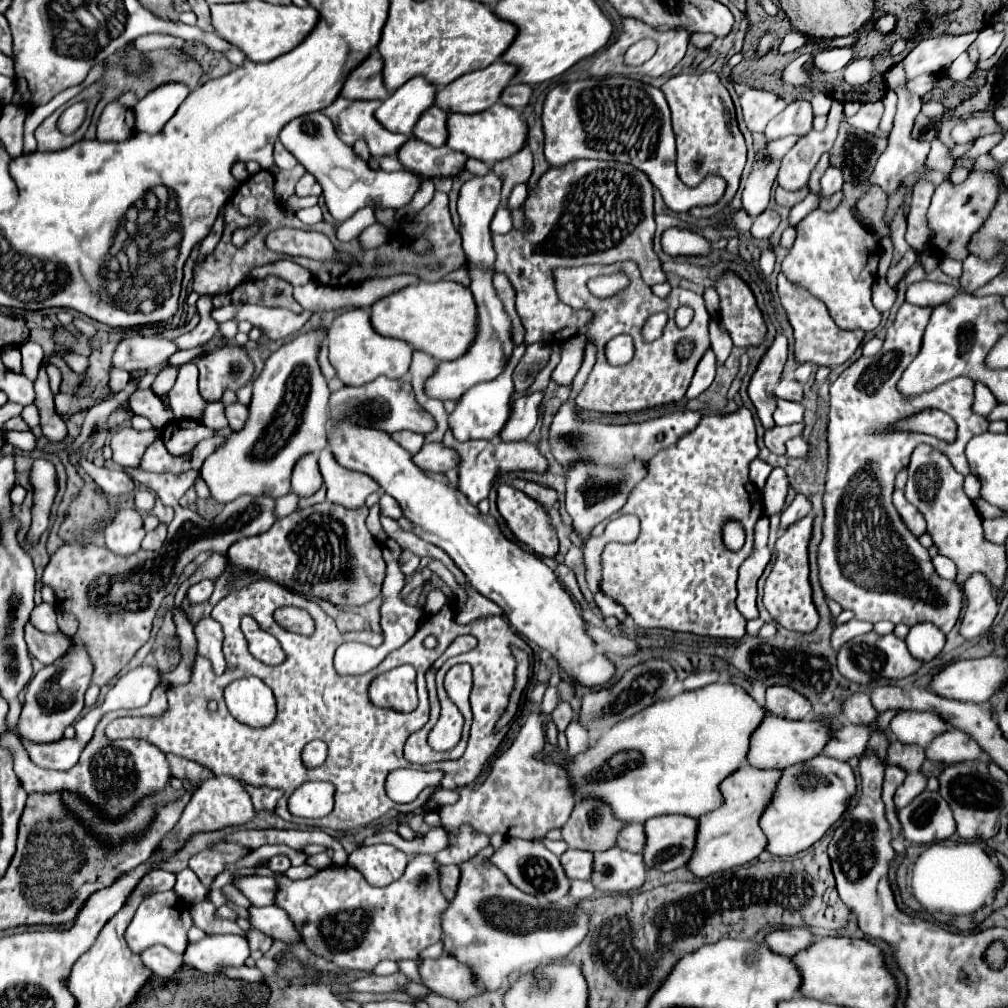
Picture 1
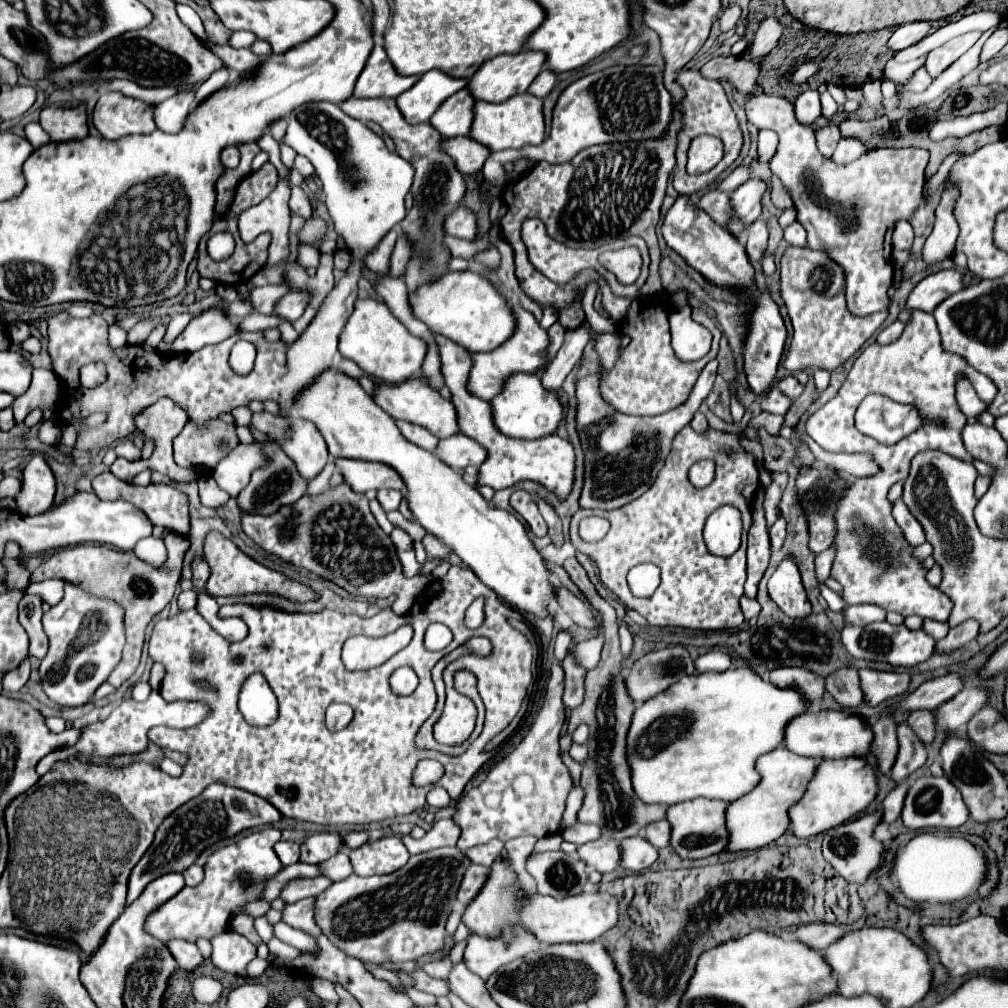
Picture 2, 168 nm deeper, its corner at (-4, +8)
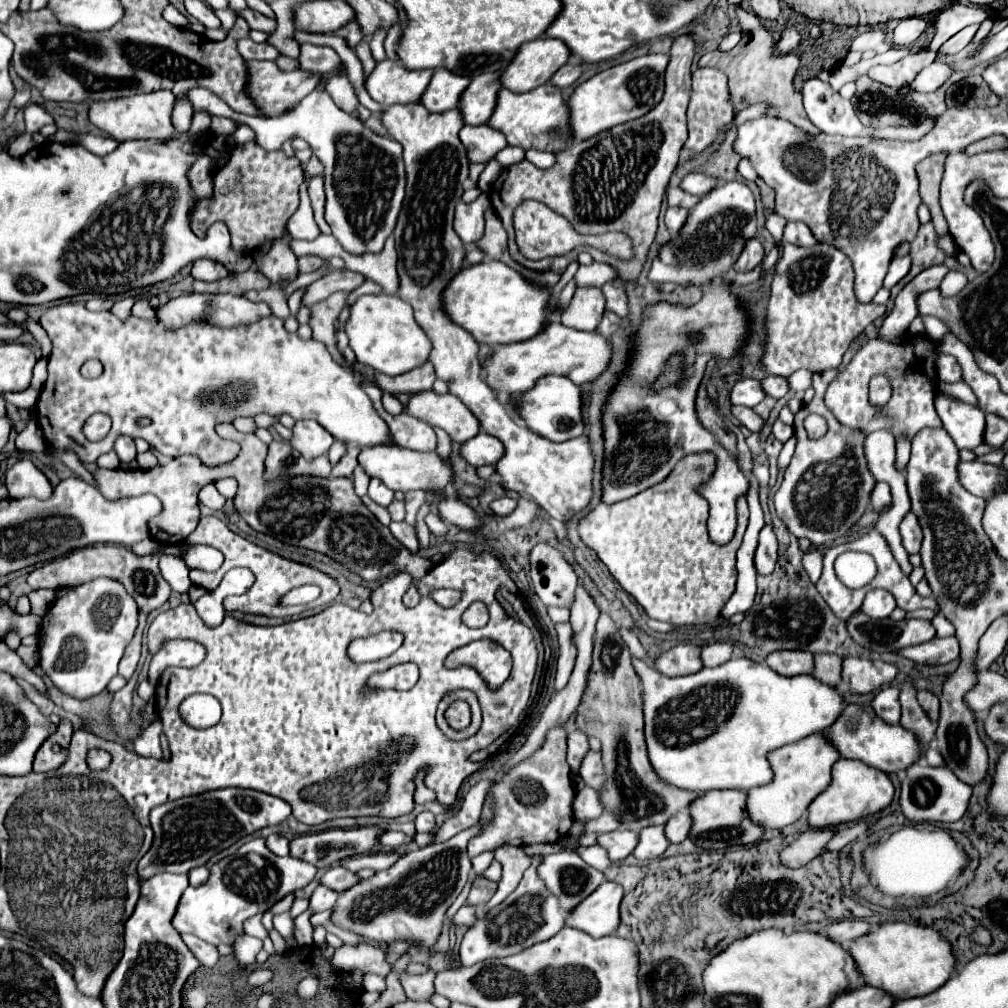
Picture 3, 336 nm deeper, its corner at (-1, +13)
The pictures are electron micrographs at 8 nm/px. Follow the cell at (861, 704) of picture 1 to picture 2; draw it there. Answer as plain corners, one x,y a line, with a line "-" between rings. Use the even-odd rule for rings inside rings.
838,669
836,673
832,673
826,679
826,691
846,709
854,709
854,707
864,705
864,691
860,689
860,677
858,677
856,669

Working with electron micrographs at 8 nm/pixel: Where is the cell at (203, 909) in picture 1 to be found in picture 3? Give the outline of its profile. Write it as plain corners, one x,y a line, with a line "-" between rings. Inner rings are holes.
259,914
253,916
249,922
245,922
245,934
249,934
249,936
257,936
257,938
261,938
261,940
265,940
265,938
269,936
269,932
265,930
265,926
263,926

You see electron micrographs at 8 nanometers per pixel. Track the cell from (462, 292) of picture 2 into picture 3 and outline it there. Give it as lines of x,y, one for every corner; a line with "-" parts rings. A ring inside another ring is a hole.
497,260
465,266
445,288
443,302
449,318
463,326
479,344
487,346
529,340
557,314
557,308
551,306
551,290
547,286
525,280
519,272

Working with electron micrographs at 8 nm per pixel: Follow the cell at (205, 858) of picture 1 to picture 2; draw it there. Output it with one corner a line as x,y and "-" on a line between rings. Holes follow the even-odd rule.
266,827
242,837
236,843
216,849
204,865
204,881
196,887
184,887
160,909
154,909
146,921
146,933
160,941
184,939
196,941
198,937
210,939
228,929
228,921
240,913
242,905
258,899
264,879
280,871
282,863
274,853
274,845
280,841
280,831

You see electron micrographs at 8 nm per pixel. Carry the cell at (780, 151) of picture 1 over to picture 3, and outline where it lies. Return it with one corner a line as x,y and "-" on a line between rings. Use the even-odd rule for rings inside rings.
687,174
687,176
681,180
679,188
685,190
687,194
703,196
703,194
707,194
715,184
717,184
717,180
711,178
711,176
705,176
705,174

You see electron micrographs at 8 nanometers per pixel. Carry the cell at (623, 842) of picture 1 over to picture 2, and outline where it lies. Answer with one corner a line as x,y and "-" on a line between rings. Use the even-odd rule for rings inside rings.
662,819
662,821
656,821
656,823
648,825
648,827
644,827
644,829
642,829
642,837
644,837
650,845
662,849
662,847
666,847
668,841
670,841
670,823
668,823
666,819

